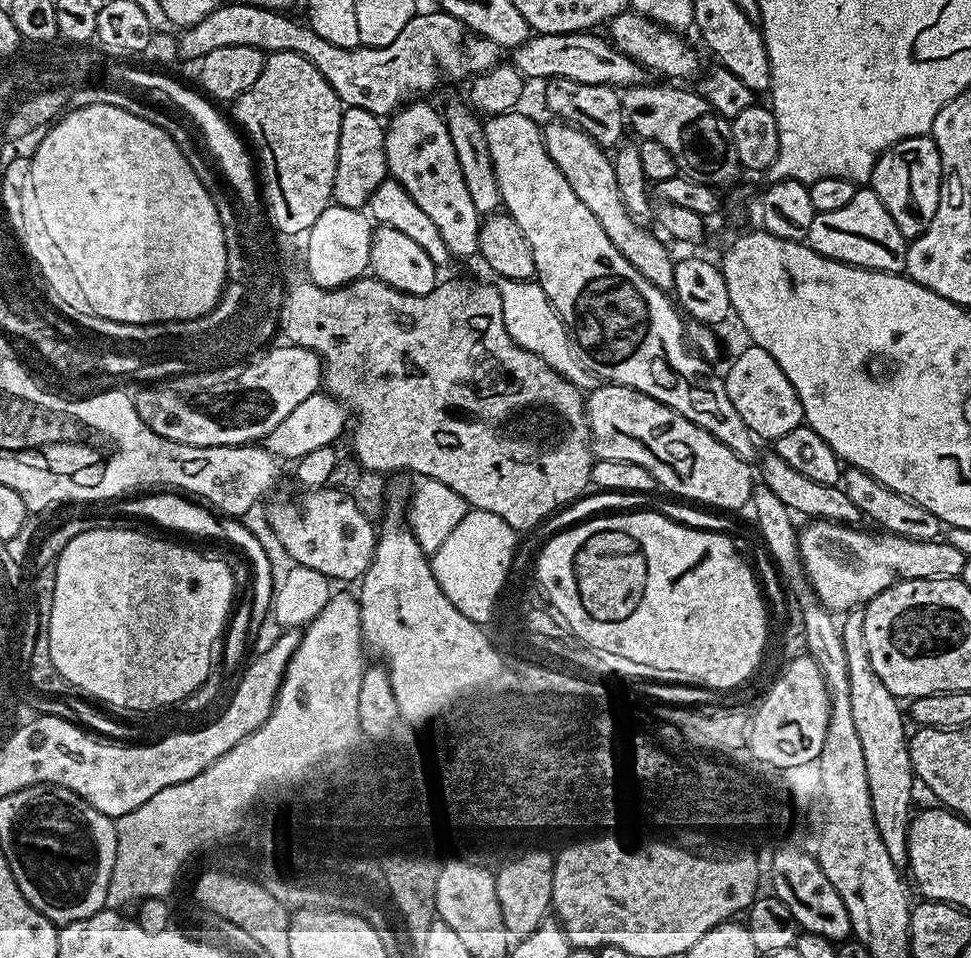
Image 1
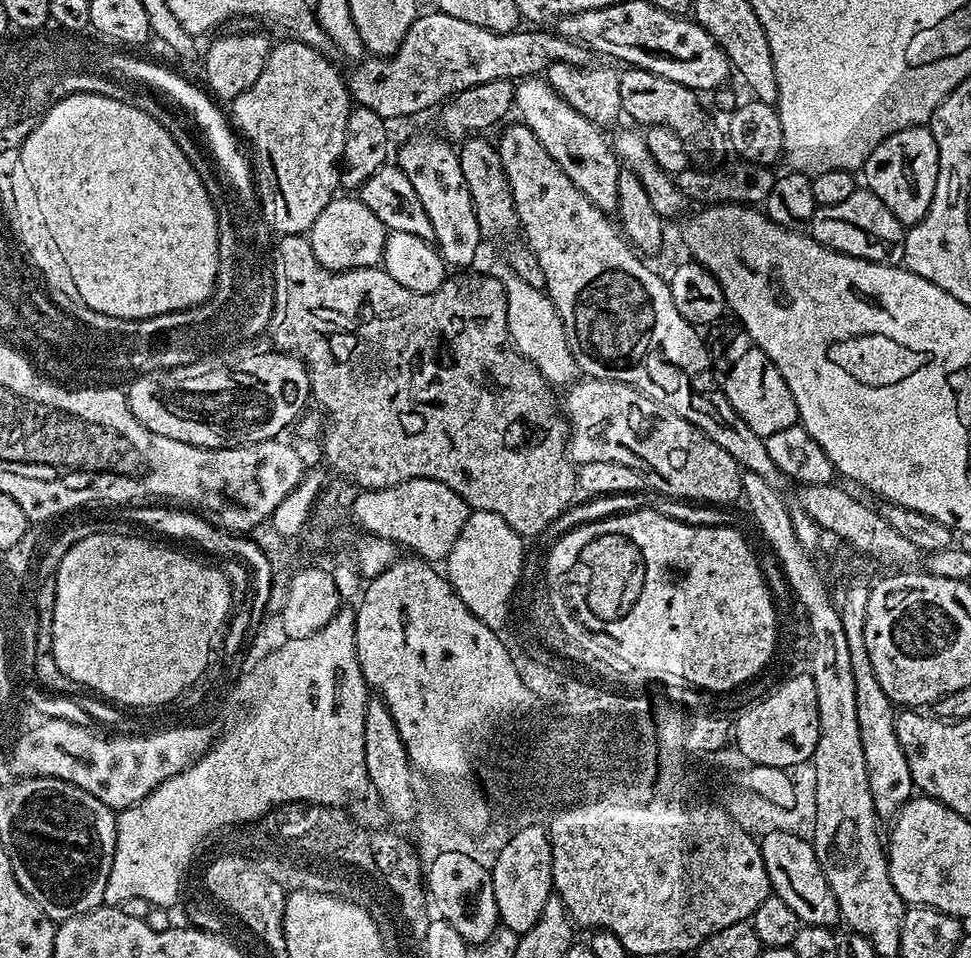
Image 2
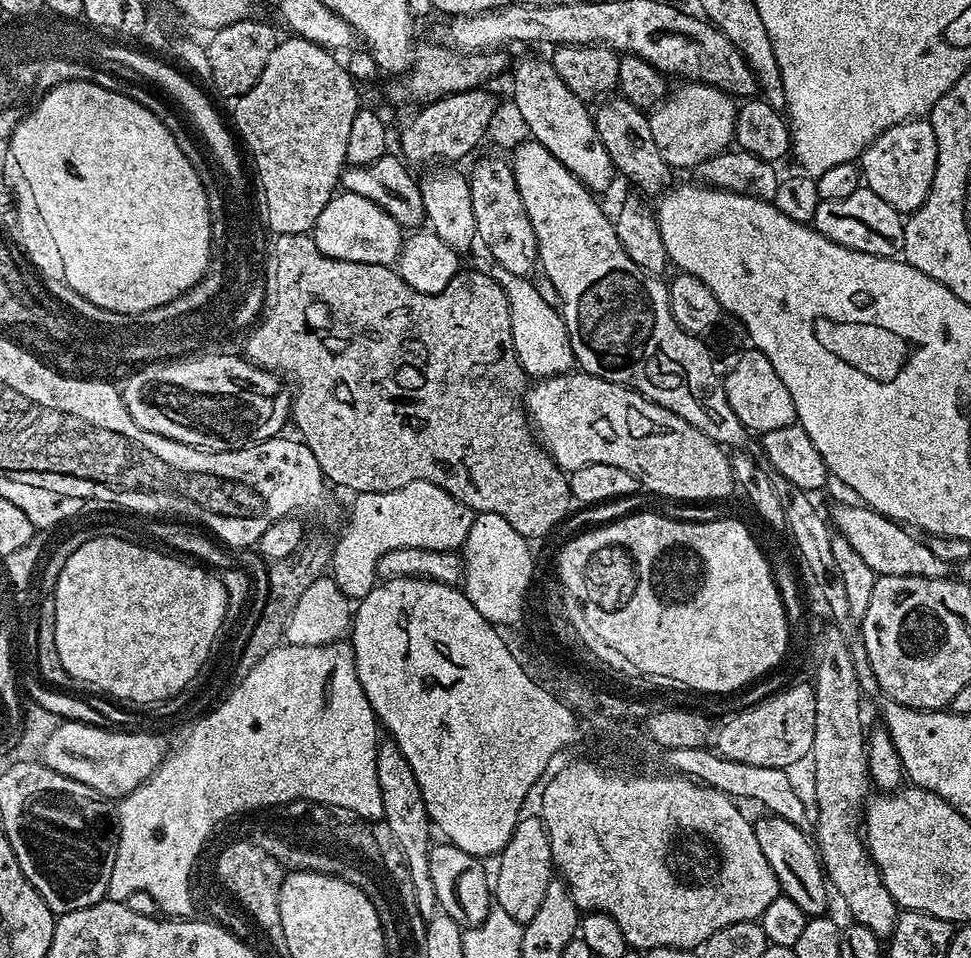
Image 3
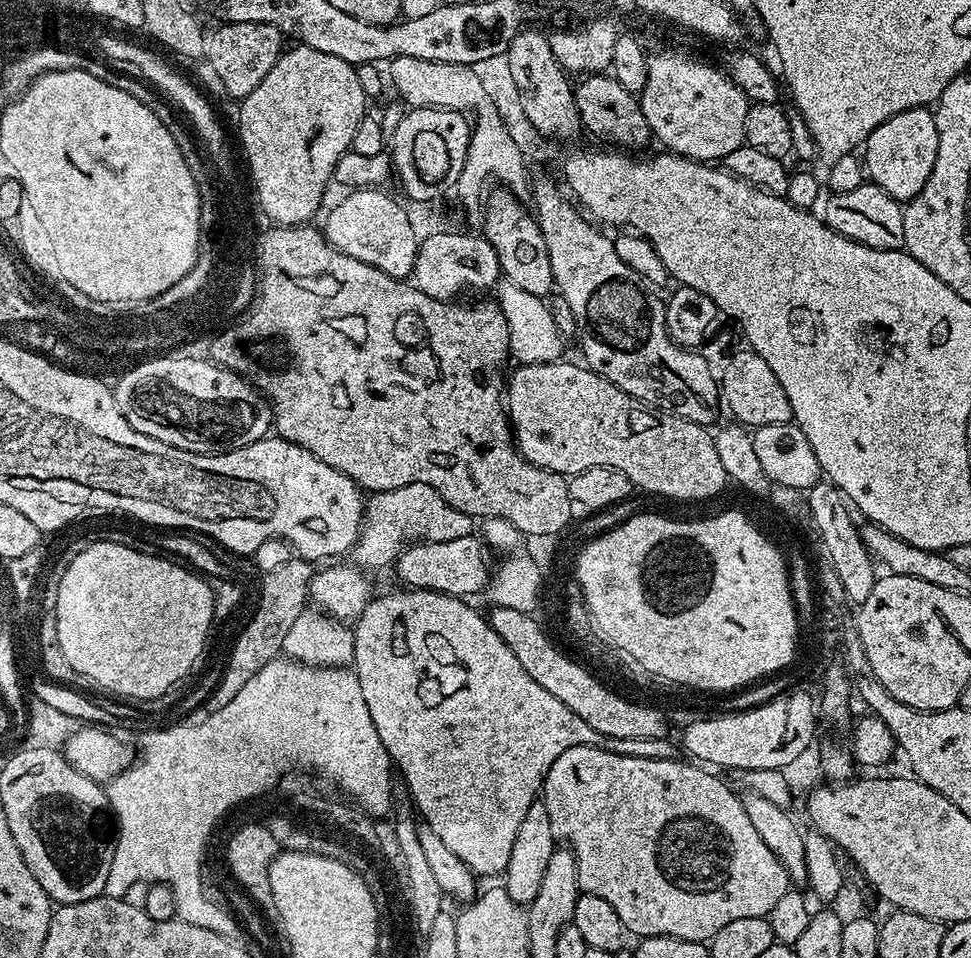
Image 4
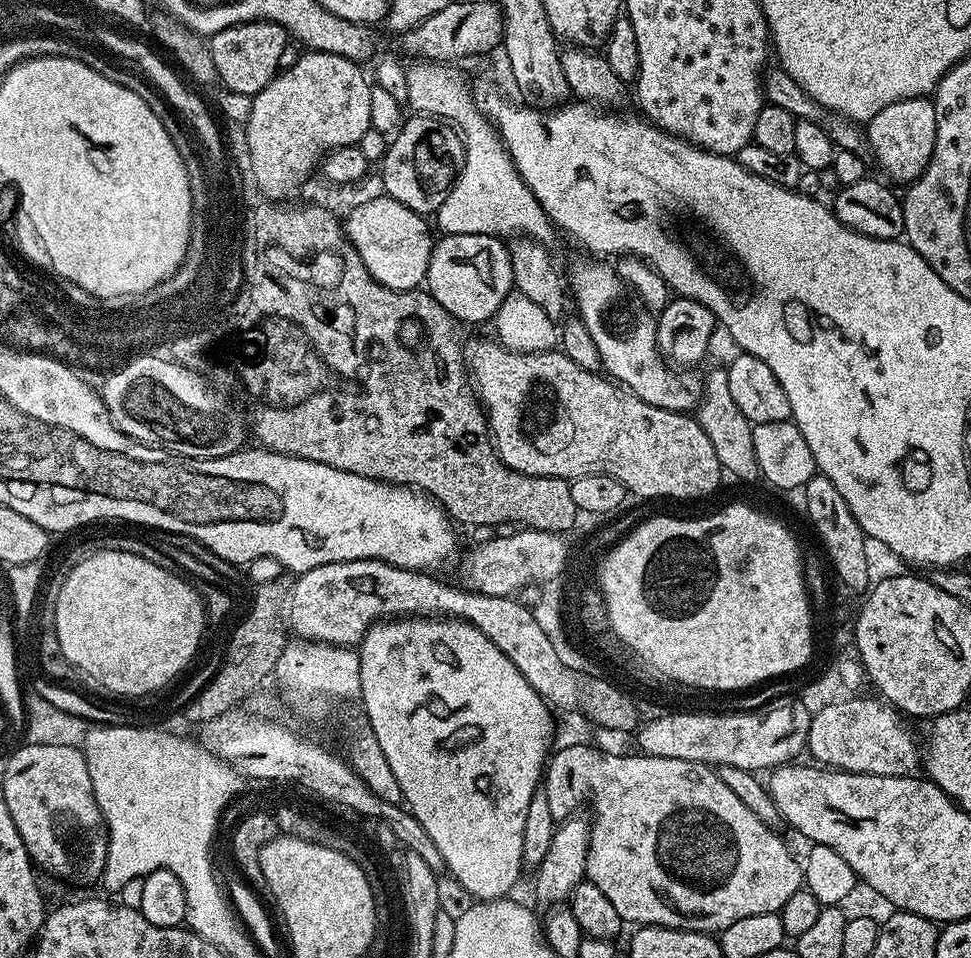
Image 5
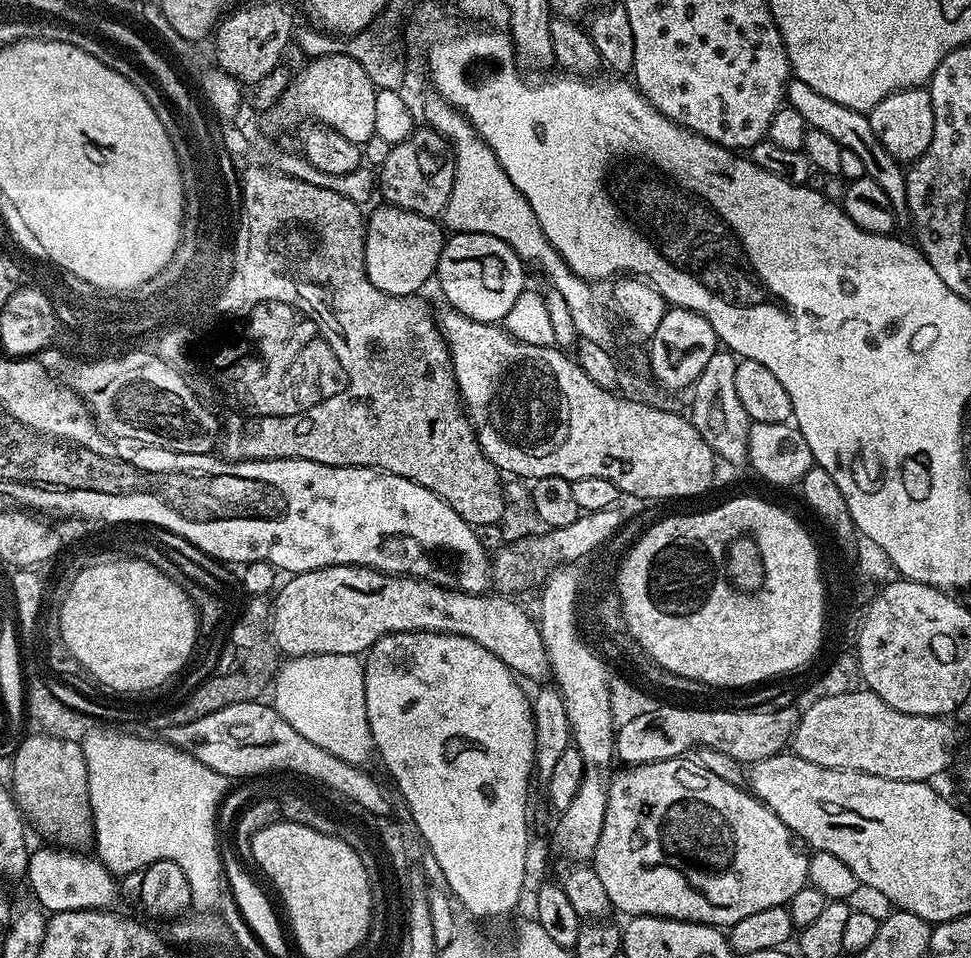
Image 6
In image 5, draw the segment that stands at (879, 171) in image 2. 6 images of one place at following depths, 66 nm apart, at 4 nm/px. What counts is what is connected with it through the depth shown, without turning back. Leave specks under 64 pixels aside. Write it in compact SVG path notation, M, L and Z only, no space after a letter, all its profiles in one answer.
M926 96L894 102L894 106L886 106L886 110L878 110L878 114L874 114L874 118L867 121L866 131L871 155L873 157L876 155L881 170L889 176L887 179L897 180L901 186L907 186L924 173L934 154L935 103Z

